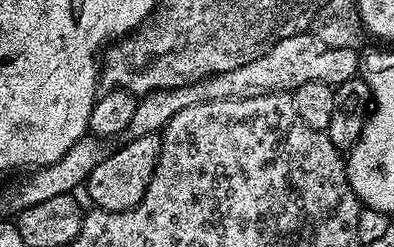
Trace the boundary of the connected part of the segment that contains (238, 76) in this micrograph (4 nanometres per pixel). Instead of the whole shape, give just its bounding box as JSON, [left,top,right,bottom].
[126,32,361,138]

